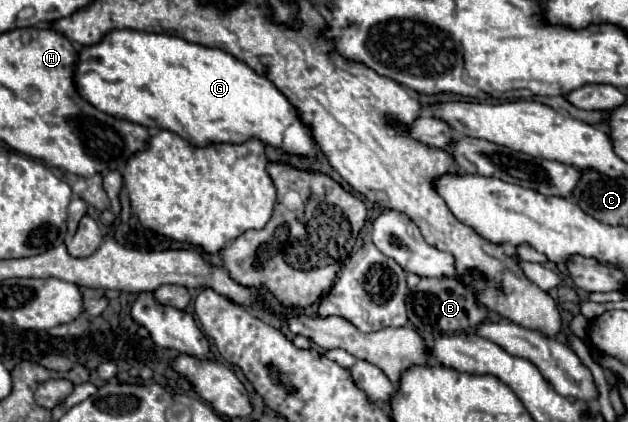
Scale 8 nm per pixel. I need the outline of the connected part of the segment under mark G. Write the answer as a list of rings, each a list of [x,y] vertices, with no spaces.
[[[114,30],[106,34],[100,44],[82,48],[74,80],[78,92],[98,110],[120,120],[142,124],[146,128],[172,130],[186,142],[192,142],[192,146],[208,146],[220,142],[240,144],[256,138],[284,154],[308,158],[314,158],[314,152],[318,148],[312,138],[312,130],[300,120],[298,110],[268,78],[256,74],[252,68],[232,58],[232,54],[224,50],[192,44],[178,36],[138,30]]]

